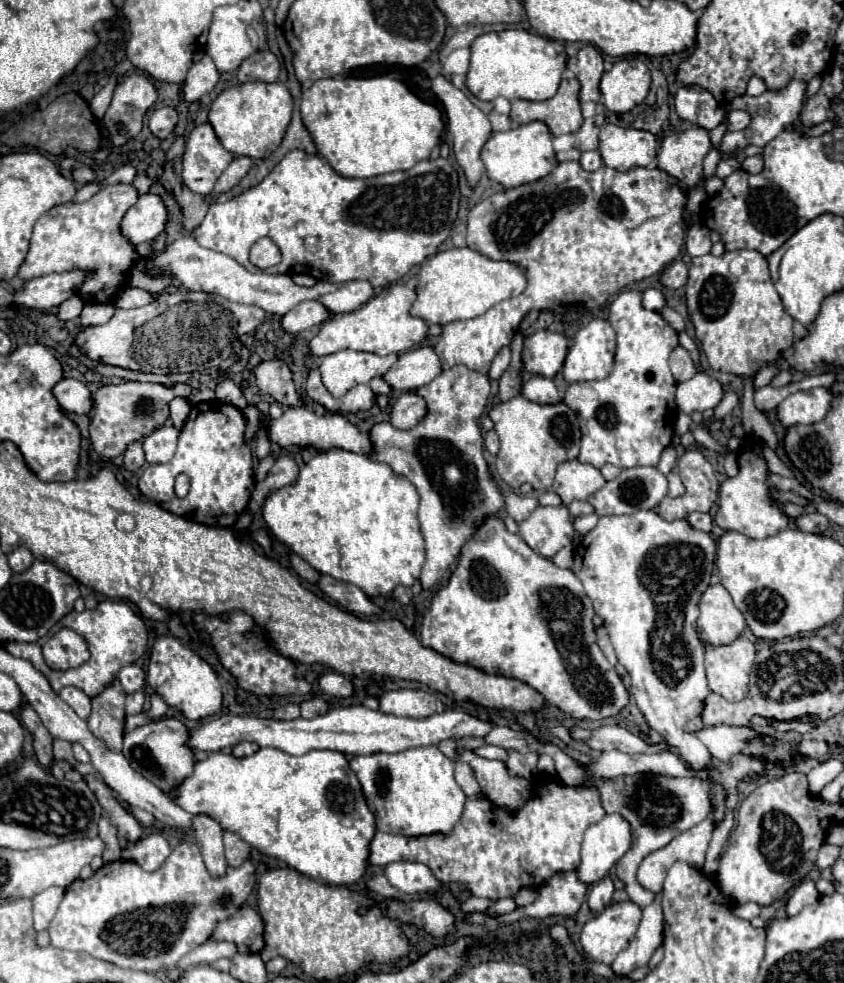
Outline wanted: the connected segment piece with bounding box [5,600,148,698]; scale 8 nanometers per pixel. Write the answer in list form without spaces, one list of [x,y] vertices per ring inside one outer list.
[[[103,600],[99,602],[99,606],[95,610],[85,610],[85,612],[69,612],[65,618],[61,618],[61,622],[55,626],[55,630],[59,628],[69,628],[73,632],[77,632],[79,636],[83,636],[87,650],[91,654],[91,658],[87,662],[83,662],[77,668],[69,668],[69,670],[51,670],[41,656],[41,644],[39,642],[31,642],[31,644],[23,644],[23,642],[9,642],[5,644],[7,652],[13,654],[15,658],[25,658],[29,660],[51,684],[51,688],[55,692],[59,692],[63,686],[77,686],[79,690],[83,690],[87,696],[97,696],[101,694],[107,686],[111,686],[119,674],[119,670],[127,664],[133,664],[137,658],[143,656],[148,644],[148,630],[144,619],[137,616],[125,602],[115,602],[115,600]]]

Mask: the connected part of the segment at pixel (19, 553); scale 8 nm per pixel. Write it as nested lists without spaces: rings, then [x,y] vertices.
[[[19,546],[15,552],[9,554],[9,566],[13,572],[27,570],[27,566],[31,566],[31,562],[33,562],[33,554],[25,546]]]

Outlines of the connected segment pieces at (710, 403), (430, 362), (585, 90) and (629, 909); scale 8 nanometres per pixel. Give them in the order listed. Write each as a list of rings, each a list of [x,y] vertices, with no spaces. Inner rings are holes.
[[[697,372],[687,382],[679,382],[675,392],[677,410],[685,414],[715,408],[721,398],[723,398],[723,386],[717,380],[709,378],[705,372]]]
[[[421,346],[417,350],[399,356],[395,366],[383,376],[383,380],[395,392],[413,392],[419,386],[429,384],[441,374],[441,364],[431,346]]]
[[[583,46],[577,56],[569,58],[567,68],[581,82],[581,102],[601,102],[599,82],[603,76],[603,58],[595,46]]]
[[[617,902],[593,916],[581,930],[581,946],[587,958],[611,966],[621,950],[629,946],[641,920],[635,902]]]

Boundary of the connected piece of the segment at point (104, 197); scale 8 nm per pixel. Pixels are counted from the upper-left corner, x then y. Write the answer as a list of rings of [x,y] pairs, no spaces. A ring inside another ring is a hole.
[[[109,184],[103,186],[91,200],[81,204],[61,204],[43,214],[31,236],[31,246],[25,262],[19,268],[19,278],[31,280],[53,272],[83,270],[85,280],[79,286],[79,298],[97,304],[113,304],[119,292],[129,284],[129,272],[139,258],[135,246],[119,234],[119,222],[123,214],[137,202],[139,192],[133,184]]]

